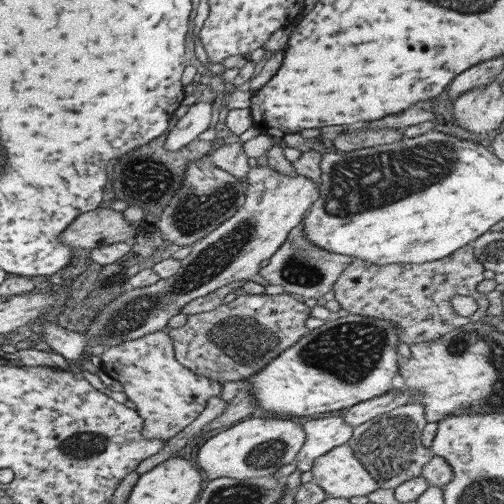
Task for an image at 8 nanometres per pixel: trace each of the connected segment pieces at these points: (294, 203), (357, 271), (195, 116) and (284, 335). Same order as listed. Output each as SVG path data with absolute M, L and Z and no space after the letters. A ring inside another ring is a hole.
M260 161L246 172L243 204L209 235L191 245L191 252L181 260L176 274L141 288L128 288L101 310L84 333L62 328L56 322L40 320L42 340L57 354L72 362L85 381L96 390L109 388L96 374L83 371L77 358L86 346L102 344L104 348L135 340L159 331L167 320L179 315L180 309L190 301L213 292L233 281L252 281L263 287L269 282L259 277L259 264L268 260L283 245L287 233L300 223L310 204L318 197L318 189L310 179L301 175L282 175Z
M467 244L444 256L444 258L422 264L397 263L377 266L365 263L365 261L360 259L355 259L343 268L343 272L339 274L339 278L333 282L332 290L335 294L334 300L349 315L392 322L398 328L398 340L410 346L433 340L464 324L480 321L486 315L488 301L485 295L476 289L477 284L484 280L483 271L484 269L481 264L476 260L475 255L473 255L471 245ZM453 296L470 296L475 299L477 302L476 312L471 314L471 316L465 316L465 318L457 316L450 305L450 300Z
M207 102L189 105L185 114L180 116L169 130L164 147L168 151L174 151L197 139L197 136L211 124L211 107Z
M285 292L277 295L257 294L257 296L243 294L229 304L217 306L209 312L187 316L183 326L170 329L167 335L173 347L174 359L183 364L187 371L221 384L226 381L236 381L241 384L241 381L257 374L272 358L295 344L308 331L305 321L309 318L309 310L303 300Z

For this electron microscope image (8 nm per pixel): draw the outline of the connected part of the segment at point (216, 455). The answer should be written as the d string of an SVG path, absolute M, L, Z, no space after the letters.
M284 417L250 418L209 437L197 450L195 464L205 481L227 477L241 480L269 476L281 466L291 464L302 447L304 432L299 419Z

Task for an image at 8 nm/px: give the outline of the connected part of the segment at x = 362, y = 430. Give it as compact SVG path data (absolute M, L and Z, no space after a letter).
M407 403L354 427L346 445L379 488L394 489L402 482L420 476L421 467L433 456L429 447L425 448L420 441L425 423L422 404Z

